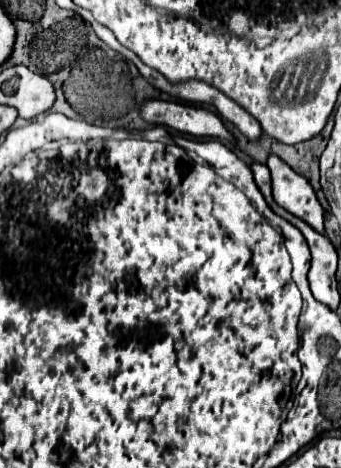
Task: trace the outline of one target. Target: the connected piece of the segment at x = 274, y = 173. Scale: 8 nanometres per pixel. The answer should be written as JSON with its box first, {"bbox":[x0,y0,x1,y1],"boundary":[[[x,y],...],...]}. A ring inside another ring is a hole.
{"bbox":[267,155,323,233],"boundary":[[[277,155],[269,157],[267,167],[271,171],[271,189],[277,205],[287,209],[289,213],[295,213],[299,219],[309,223],[315,231],[323,233],[323,209],[309,181],[297,175]]]}

